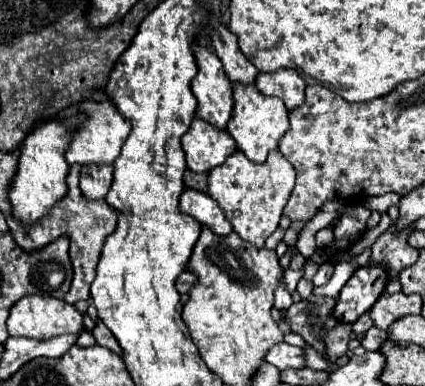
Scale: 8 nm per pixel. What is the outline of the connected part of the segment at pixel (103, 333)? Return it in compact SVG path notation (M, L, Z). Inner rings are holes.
M97 321L97 323L95 323L95 329L93 329L91 333L93 333L93 337L97 339L97 343L99 343L99 345L103 345L103 347L111 349L113 353L121 355L121 347L119 347L117 339L111 335L111 331L109 331L101 321Z

